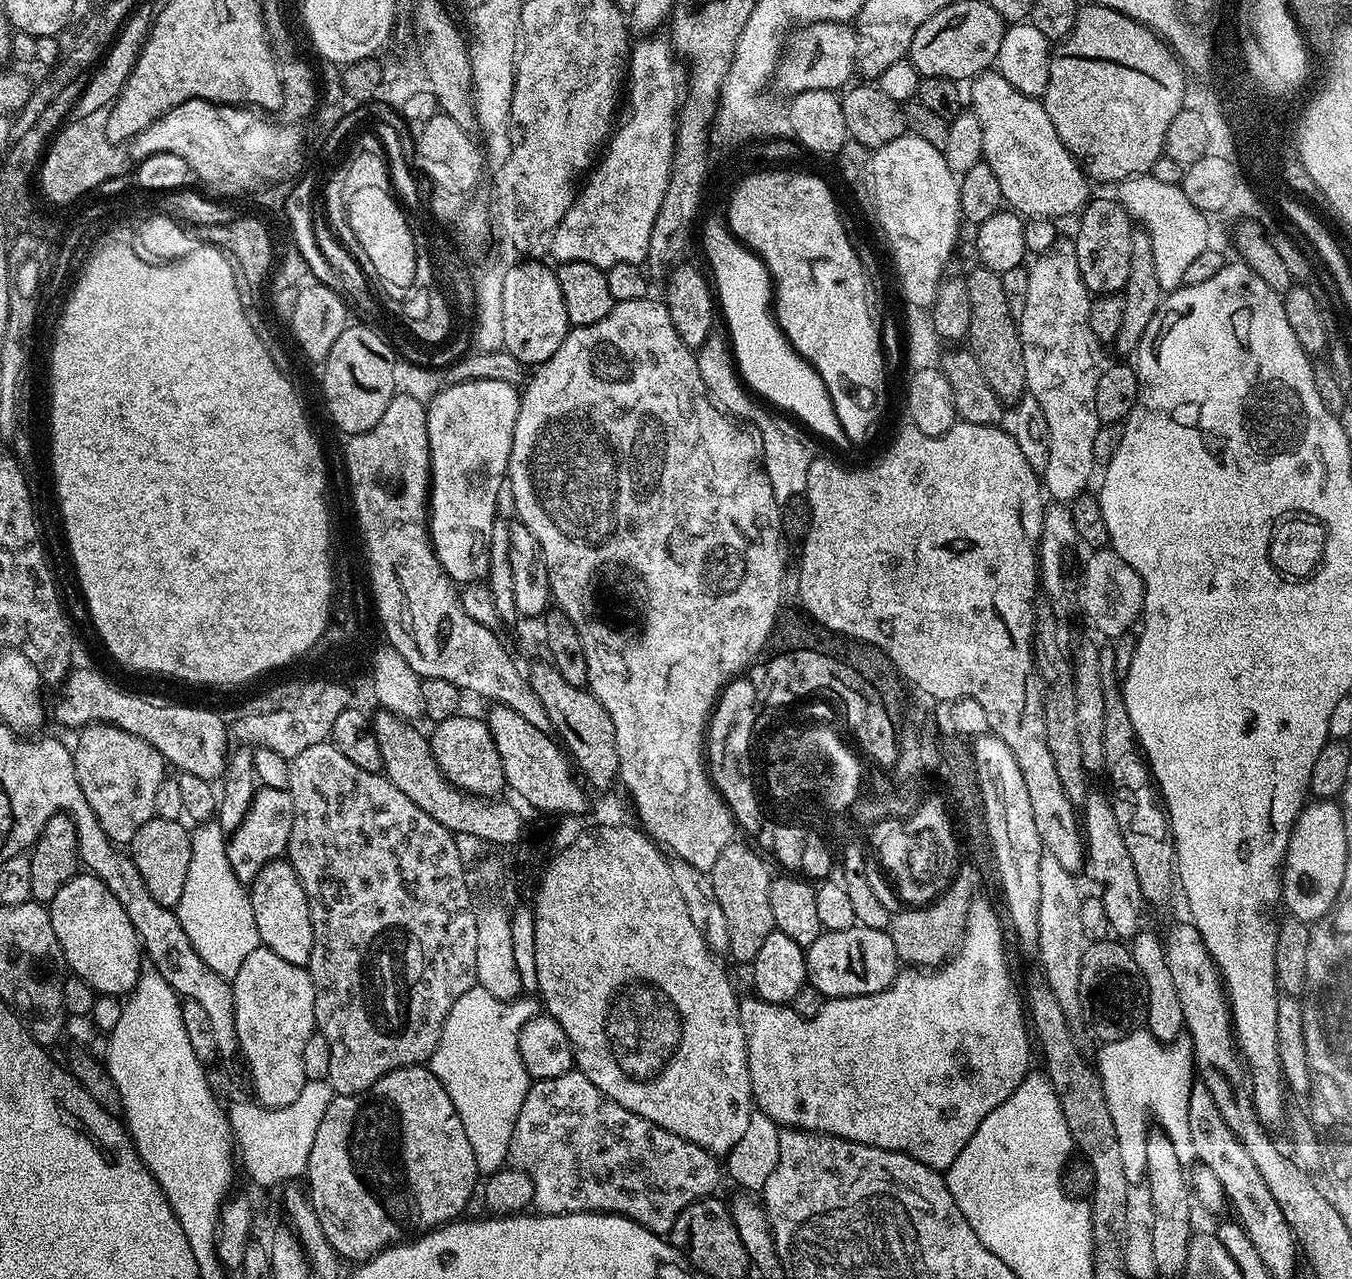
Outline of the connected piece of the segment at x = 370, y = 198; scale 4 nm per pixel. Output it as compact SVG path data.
M363 156L357 158L356 164L350 166L348 183L348 222L352 227L353 234L358 238L358 243L366 250L366 258L377 270L381 281L386 282L392 288L407 290L413 287L418 280L418 271L415 268L415 250L417 237L412 237L412 228L404 217L405 209L400 200L393 193L392 182L382 169L380 169L380 158L376 156Z

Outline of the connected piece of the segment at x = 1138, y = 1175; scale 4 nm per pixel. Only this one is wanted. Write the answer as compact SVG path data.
M1137 1030L1117 1040L1109 1040L1101 1048L1104 1049L1100 1052L1098 1063L1100 1081L1110 1118L1114 1118L1114 1134L1118 1134L1122 1170L1126 1170L1129 1185L1136 1186L1146 1176L1146 1138L1151 1116L1160 1123L1157 1125L1174 1144L1174 1154L1178 1154L1181 1165L1191 1165L1196 1160L1186 1114L1194 1083L1191 1040L1177 1038L1172 1043L1161 1043L1147 1030Z

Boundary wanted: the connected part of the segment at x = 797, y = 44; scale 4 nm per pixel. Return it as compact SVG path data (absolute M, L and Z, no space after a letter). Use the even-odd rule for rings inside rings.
M830 20L814 21L812 24L797 27L791 33L780 58L780 64L776 67L774 84L775 87L778 86L782 91L788 92L787 94L806 90L836 92L853 79L852 71L855 73L857 68L857 33L847 23L836 23Z

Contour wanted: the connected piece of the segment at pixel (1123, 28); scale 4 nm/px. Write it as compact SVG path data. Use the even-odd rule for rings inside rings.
M1088 2L1088 5L1085 3L1079 9L1077 20L1067 36L1052 48L1050 78L1042 97L1042 103L1046 114L1050 114L1050 122L1054 122L1054 130L1058 130L1058 138L1062 138L1062 142L1071 150L1072 155L1082 162L1085 173L1093 181L1105 180L1109 186L1112 186L1131 176L1151 173L1156 160L1164 155L1166 130L1170 130L1170 122L1174 122L1174 114L1178 114L1186 104L1186 100L1184 100L1184 72L1186 73L1185 65L1156 33L1144 28L1138 22L1134 22L1134 18L1130 18L1118 10L1110 10L1106 6L1098 6L1095 2Z

